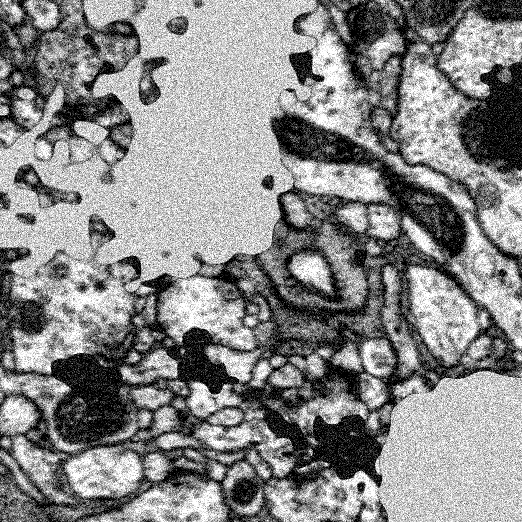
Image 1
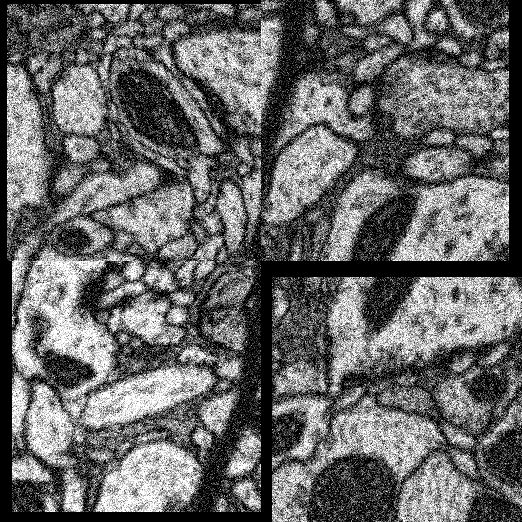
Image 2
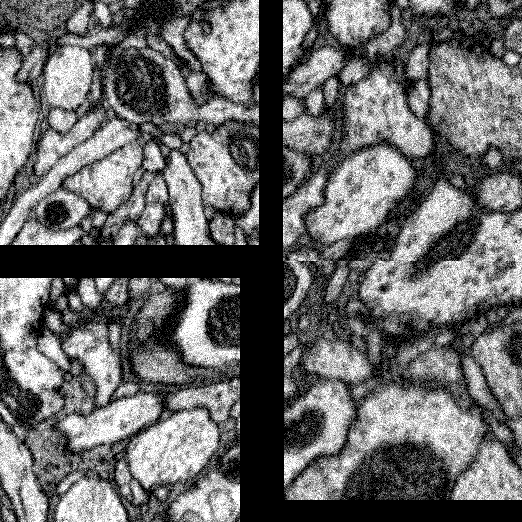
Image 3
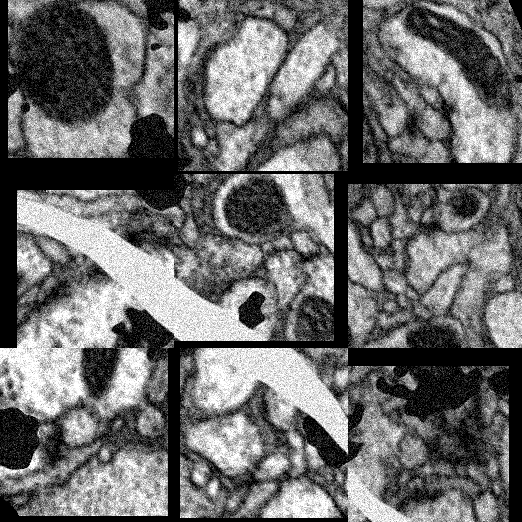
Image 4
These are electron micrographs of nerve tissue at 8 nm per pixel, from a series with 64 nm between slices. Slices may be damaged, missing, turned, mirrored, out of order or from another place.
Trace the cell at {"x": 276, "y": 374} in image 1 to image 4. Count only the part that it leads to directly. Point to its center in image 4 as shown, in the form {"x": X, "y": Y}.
{"x": 363, "y": 213}

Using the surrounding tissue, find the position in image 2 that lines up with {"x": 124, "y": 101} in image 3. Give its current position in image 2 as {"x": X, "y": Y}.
{"x": 148, "y": 130}

